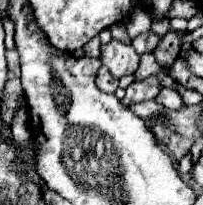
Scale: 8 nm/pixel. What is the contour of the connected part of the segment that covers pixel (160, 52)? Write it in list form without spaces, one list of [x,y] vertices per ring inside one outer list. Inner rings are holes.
[[[170,27],[170,31],[161,39],[153,54],[164,67],[169,67],[178,58],[182,44],[180,38],[184,33],[186,31],[176,31]]]

